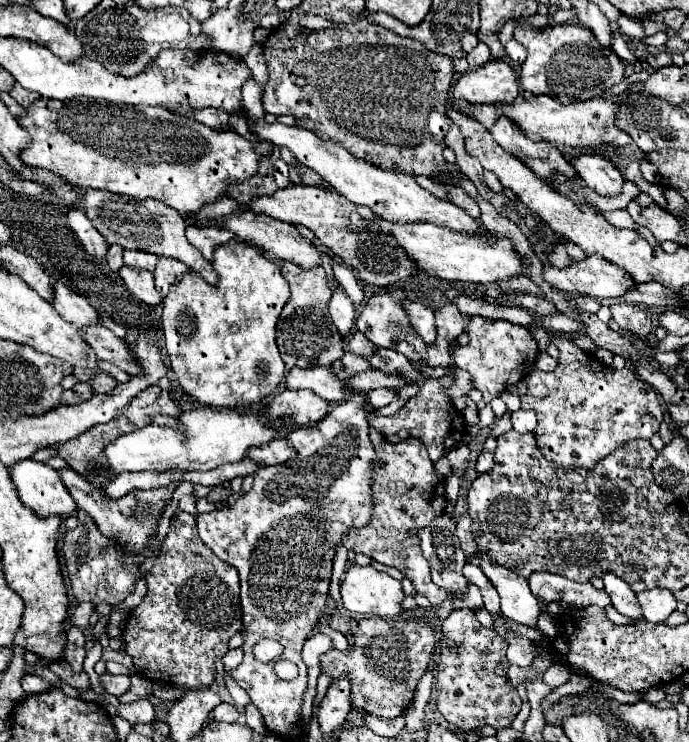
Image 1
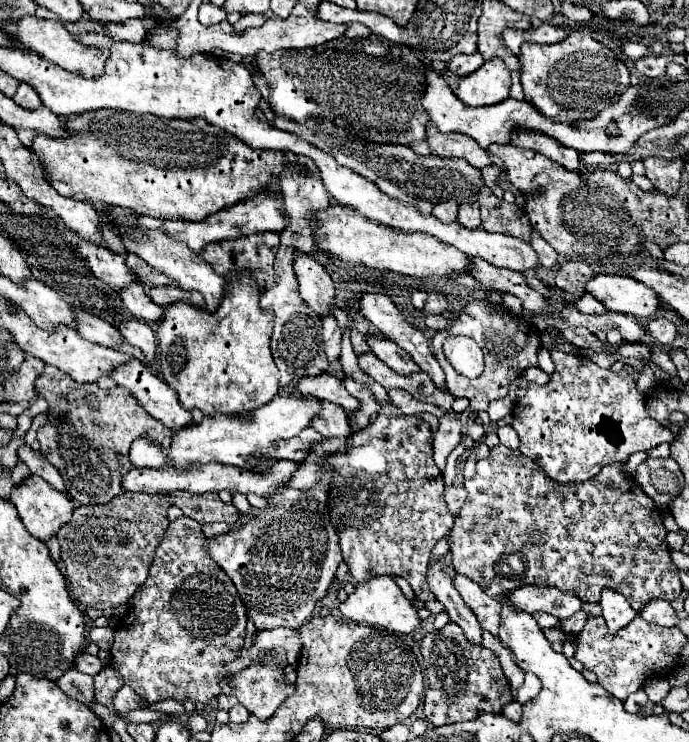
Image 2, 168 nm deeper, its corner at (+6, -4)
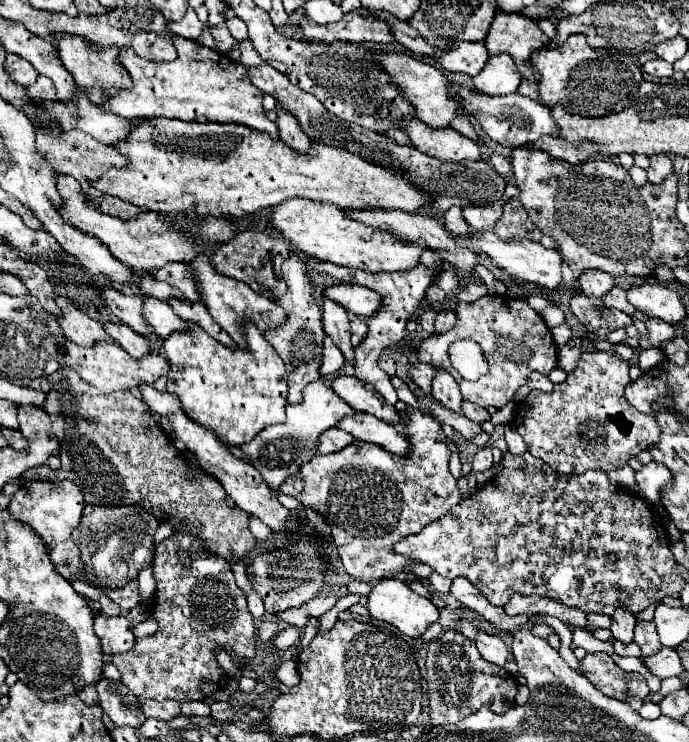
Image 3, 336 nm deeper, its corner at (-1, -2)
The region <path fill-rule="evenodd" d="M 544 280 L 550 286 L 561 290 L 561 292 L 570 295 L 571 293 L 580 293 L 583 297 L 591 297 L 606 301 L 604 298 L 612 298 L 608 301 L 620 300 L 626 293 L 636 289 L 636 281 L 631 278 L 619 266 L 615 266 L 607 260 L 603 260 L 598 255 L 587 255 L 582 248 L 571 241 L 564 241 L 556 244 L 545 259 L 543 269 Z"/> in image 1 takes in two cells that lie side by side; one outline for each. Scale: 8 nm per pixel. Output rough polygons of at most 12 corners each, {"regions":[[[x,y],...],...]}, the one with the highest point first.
{"regions":[[[571,241],[556,244],[545,262],[554,267],[567,267],[587,257]],[[598,255],[543,275],[565,294],[620,300],[630,274]]]}

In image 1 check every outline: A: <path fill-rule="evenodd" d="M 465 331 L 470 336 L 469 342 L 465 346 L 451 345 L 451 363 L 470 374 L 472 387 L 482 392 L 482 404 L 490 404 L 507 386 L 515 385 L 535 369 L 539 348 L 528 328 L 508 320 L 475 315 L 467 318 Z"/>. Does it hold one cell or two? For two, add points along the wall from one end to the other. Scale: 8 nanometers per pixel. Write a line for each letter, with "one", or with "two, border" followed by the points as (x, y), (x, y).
A: one

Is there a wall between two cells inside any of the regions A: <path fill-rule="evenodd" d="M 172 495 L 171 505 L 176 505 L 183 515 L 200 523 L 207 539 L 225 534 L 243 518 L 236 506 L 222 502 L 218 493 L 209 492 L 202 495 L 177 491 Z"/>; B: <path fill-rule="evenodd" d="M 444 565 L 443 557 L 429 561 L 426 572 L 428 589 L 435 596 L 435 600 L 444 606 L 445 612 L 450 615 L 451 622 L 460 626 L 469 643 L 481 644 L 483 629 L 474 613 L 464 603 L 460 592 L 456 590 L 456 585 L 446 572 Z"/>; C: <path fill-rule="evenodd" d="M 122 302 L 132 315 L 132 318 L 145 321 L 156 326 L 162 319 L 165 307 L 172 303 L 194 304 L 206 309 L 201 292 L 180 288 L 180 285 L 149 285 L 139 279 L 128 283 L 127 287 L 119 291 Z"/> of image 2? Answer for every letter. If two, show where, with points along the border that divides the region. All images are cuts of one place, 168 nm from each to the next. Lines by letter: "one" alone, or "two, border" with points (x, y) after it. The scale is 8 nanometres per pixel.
A: two, border (201, 525), (205, 522), (224, 521), (230, 527)
B: one
C: two, border (145, 287), (145, 292), (156, 303), (164, 307)

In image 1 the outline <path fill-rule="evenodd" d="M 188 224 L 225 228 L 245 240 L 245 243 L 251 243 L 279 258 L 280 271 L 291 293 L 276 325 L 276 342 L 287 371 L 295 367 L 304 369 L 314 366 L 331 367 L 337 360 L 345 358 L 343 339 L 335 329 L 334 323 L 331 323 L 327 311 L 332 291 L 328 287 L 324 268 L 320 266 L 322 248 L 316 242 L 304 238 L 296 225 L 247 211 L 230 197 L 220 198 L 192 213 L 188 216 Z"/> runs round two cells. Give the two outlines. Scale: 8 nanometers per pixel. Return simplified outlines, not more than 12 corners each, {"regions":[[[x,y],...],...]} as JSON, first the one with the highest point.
{"regions":[[[230,197],[188,216],[310,270],[322,248],[296,225],[247,211]],[[281,261],[276,325],[287,371],[344,359],[322,266]]]}

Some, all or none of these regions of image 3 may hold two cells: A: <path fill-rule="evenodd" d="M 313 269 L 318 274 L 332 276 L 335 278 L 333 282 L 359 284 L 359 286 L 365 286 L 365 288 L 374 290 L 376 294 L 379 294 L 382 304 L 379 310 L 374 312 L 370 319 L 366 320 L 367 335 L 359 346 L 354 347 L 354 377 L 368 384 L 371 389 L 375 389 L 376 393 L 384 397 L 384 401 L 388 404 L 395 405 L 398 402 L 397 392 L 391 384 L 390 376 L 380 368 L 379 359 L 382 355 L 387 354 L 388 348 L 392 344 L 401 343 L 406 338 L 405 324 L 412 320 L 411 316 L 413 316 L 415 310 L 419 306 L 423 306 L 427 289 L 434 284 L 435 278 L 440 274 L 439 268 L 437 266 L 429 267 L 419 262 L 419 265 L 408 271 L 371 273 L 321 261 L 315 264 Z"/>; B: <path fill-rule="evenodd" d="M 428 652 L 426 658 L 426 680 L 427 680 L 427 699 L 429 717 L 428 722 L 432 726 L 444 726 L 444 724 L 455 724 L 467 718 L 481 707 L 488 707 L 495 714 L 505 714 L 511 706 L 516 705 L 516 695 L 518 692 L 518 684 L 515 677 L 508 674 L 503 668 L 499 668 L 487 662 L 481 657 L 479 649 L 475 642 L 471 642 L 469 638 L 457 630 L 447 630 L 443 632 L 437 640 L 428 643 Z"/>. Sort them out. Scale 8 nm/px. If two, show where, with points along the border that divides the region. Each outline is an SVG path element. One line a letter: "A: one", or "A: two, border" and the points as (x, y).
A: one
B: one

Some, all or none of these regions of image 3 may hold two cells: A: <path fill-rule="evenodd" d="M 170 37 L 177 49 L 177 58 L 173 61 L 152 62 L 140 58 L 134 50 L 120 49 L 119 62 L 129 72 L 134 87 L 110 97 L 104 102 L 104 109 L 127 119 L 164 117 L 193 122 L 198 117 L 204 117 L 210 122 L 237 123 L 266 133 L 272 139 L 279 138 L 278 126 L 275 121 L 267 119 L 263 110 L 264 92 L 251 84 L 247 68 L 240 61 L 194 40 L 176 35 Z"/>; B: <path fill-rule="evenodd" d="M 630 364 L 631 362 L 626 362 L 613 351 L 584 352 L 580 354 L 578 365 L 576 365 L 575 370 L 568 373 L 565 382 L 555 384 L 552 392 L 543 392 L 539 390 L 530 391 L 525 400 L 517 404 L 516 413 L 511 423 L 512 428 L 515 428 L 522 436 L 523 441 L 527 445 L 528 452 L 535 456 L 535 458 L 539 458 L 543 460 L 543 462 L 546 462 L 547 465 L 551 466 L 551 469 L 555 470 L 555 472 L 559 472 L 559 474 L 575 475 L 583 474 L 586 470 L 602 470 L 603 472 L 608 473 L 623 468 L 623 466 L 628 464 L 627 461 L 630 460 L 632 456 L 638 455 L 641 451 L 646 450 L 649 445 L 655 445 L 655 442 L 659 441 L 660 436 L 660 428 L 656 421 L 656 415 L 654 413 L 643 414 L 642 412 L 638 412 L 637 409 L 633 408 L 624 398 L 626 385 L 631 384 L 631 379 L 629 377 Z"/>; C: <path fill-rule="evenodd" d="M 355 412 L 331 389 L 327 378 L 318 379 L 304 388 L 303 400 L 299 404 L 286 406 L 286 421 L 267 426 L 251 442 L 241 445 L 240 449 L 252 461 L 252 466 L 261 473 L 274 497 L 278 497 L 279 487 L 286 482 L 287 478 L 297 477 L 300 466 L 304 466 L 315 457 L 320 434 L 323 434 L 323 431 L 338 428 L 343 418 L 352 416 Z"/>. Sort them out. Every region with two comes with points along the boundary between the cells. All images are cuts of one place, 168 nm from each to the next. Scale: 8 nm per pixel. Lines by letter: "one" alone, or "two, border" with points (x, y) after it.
A: one
B: one
C: one

